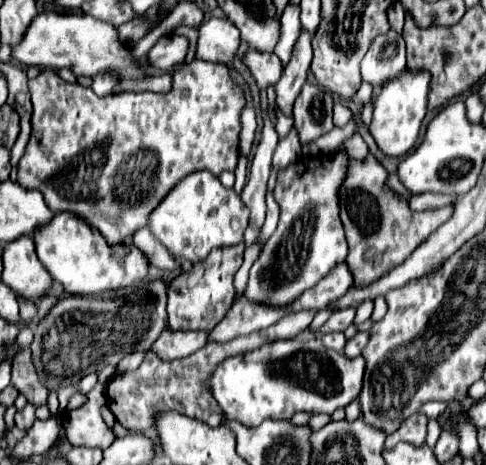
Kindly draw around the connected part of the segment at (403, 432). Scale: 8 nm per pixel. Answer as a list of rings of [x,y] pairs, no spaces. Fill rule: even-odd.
[[[417,412],[409,416],[405,422],[401,422],[401,426],[387,436],[385,448],[393,448],[397,442],[409,442],[413,446],[421,446],[425,442],[425,430],[427,430],[427,418],[421,412]]]

